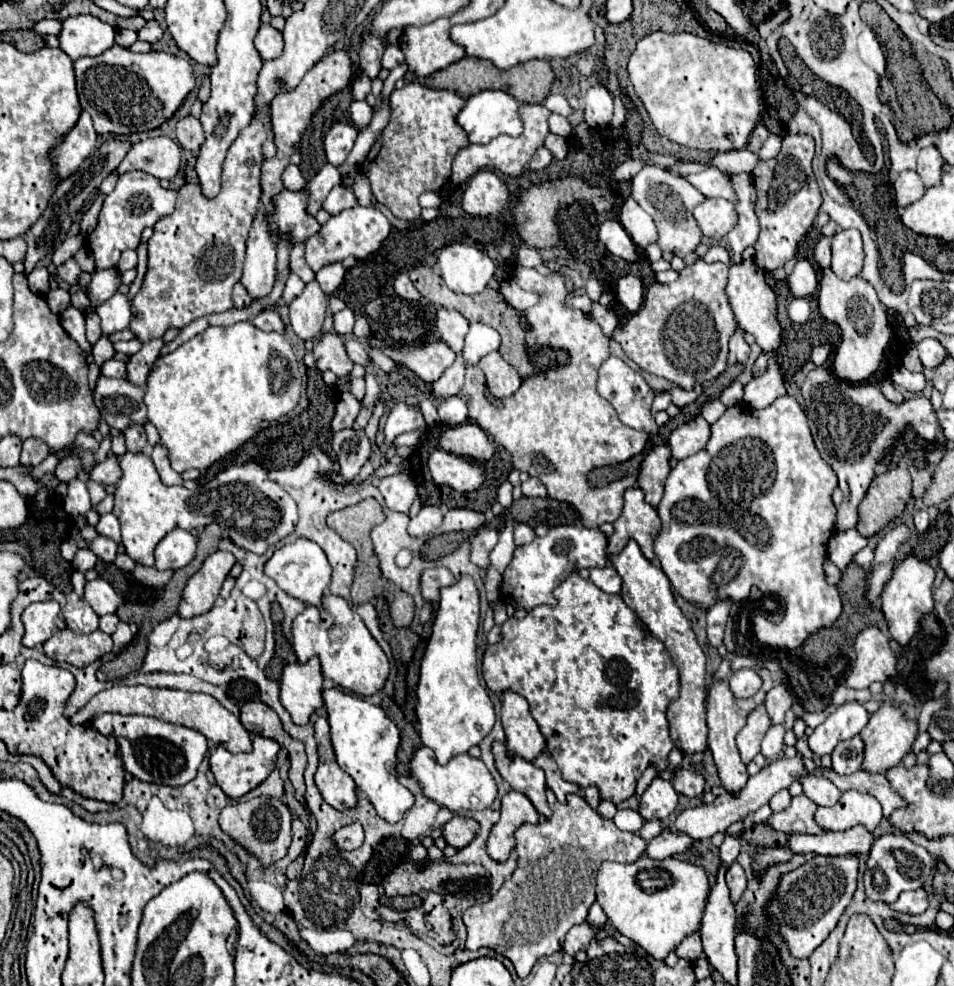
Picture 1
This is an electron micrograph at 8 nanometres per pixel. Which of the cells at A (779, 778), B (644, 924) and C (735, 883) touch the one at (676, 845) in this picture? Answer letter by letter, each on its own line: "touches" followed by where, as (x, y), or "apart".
A: touches (680, 832)
B: touches (657, 859)
C: apart

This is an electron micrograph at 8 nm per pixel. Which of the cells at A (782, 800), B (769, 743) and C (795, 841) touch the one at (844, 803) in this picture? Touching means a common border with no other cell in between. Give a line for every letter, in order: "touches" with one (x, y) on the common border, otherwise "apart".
A: apart
B: apart
C: touches (849, 827)

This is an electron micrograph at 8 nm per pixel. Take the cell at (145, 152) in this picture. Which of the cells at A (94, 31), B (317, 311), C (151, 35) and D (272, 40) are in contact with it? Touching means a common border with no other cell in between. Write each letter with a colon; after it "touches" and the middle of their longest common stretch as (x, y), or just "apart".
A: apart
B: apart
C: apart
D: apart

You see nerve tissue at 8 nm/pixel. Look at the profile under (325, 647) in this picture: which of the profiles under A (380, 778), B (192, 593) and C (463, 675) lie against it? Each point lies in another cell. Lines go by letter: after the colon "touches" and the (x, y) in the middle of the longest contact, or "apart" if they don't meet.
A: touches (349, 691)
B: apart
C: apart

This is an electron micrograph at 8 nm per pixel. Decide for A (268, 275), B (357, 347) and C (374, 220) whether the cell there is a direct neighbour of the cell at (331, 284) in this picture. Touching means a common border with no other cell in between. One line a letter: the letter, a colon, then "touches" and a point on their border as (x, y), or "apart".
A: apart
B: apart
C: touches (327, 264)

